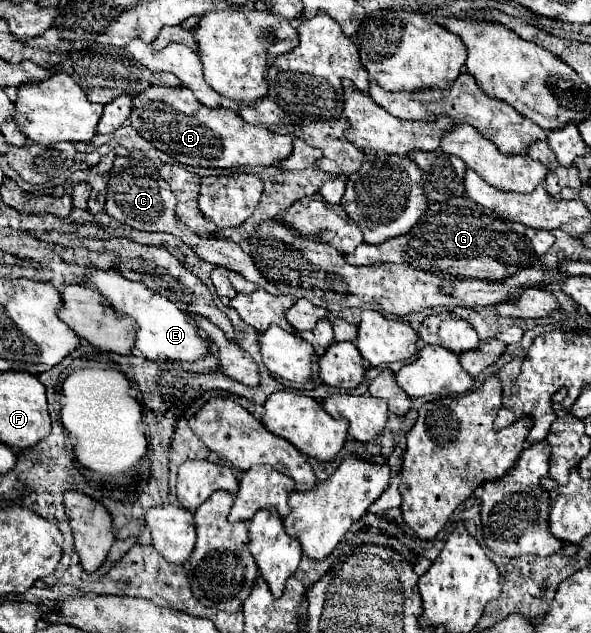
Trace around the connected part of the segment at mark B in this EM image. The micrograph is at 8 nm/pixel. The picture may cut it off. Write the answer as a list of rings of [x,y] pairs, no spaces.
[[[150,87],[134,103],[130,125],[156,149],[168,153],[182,165],[210,169],[272,167],[292,153],[292,135],[274,133],[266,125],[248,125],[238,113],[224,107],[208,109],[184,87]]]

